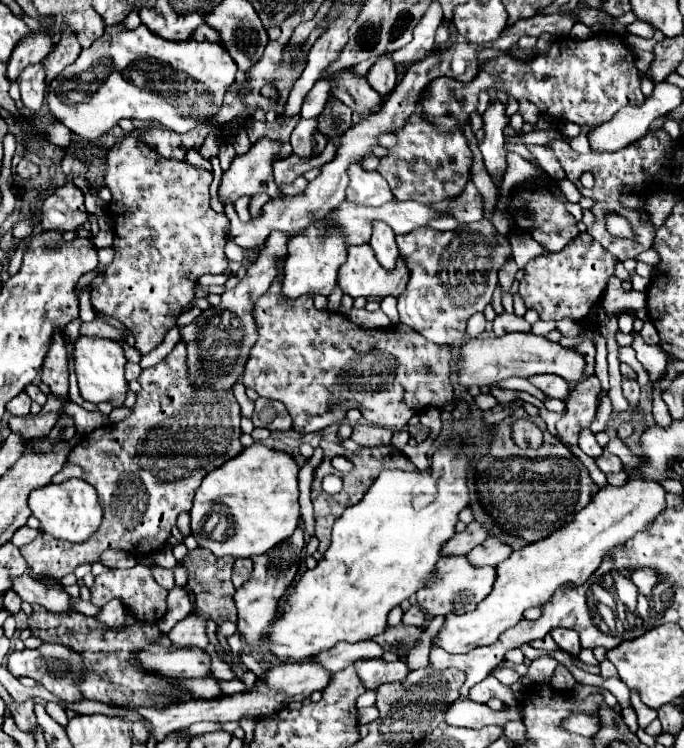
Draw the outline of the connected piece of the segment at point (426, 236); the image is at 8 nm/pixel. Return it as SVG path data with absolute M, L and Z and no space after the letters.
M478 220L462 224L458 232L438 232L424 226L422 230L396 236L396 242L402 258L406 258L406 266L410 266L410 282L398 296L400 322L434 344L458 346L466 338L468 318L484 312L498 284L498 272L512 258L508 236L498 234L490 220Z

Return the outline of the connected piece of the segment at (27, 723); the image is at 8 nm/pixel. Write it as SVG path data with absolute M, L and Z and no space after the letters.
M28 698L28 700L22 702L22 704L16 704L14 700L10 702L10 714L12 714L12 718L16 720L18 728L28 730L28 732L30 732L30 728L36 724L36 716L34 716L32 706L34 706L34 700L32 700L32 698Z

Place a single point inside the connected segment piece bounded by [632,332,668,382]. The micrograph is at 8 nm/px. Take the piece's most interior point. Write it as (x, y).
(653, 359)

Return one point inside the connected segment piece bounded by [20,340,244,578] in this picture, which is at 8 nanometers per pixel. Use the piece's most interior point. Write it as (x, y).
(145, 468)

